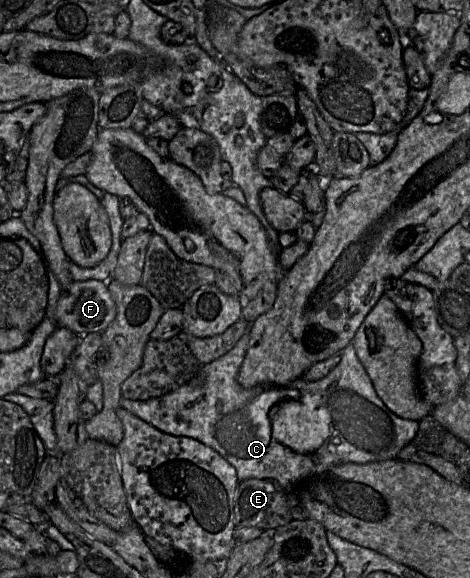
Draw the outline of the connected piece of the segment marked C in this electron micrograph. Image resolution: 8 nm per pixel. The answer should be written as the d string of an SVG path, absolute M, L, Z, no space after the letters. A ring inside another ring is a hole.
M250 325L229 352L209 364L201 365L187 384L161 397L144 401L121 397L119 406L165 434L193 438L212 448L236 469L239 483L250 478L273 479L287 493L293 494L303 482L331 467L397 459L401 449L416 436L419 422L400 418L386 407L378 397L352 343L343 349L338 365L321 380L308 382L299 378L288 387L242 387L237 376L248 348ZM284 397L294 399L294 409L270 404ZM273 406L278 416L276 429L272 429L269 419L269 411Z

